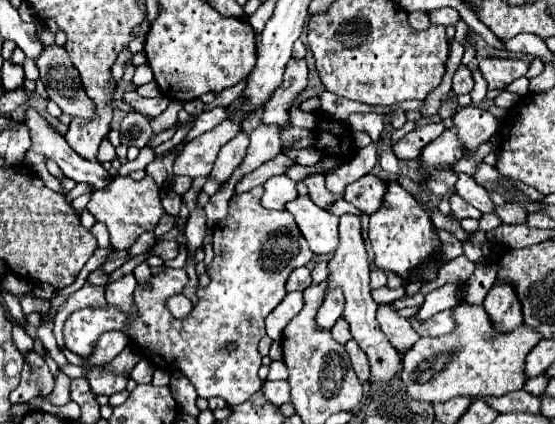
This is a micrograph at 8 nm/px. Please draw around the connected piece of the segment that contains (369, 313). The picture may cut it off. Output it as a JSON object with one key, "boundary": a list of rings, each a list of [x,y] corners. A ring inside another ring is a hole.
{"boundary":[[[341,216],[339,218],[339,248],[335,250],[335,256],[329,262],[329,272],[331,272],[331,282],[326,288],[325,294],[333,288],[341,288],[345,294],[345,320],[351,326],[351,334],[361,346],[361,350],[367,354],[371,362],[371,382],[389,382],[401,366],[401,358],[397,350],[389,344],[387,336],[381,332],[377,320],[375,320],[375,310],[377,304],[371,298],[371,288],[369,288],[369,262],[367,262],[367,252],[361,236],[361,222],[359,216]]]}

